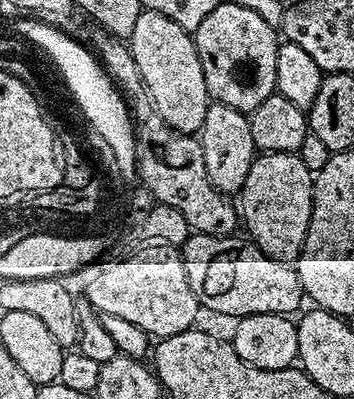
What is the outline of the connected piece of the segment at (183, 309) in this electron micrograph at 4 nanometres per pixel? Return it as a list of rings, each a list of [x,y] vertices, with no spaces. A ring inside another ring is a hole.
[[[153,242],[145,247],[149,248],[135,253],[134,256],[125,256],[122,260],[105,258],[100,262],[86,265],[83,276],[85,276],[85,296],[89,299],[88,307],[98,313],[116,314],[118,318],[139,326],[153,338],[164,338],[185,332],[198,323],[199,305],[187,282],[187,270],[181,261],[181,253],[178,249],[170,248],[168,244]]]

